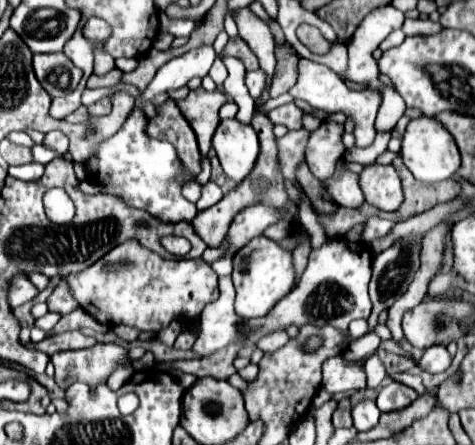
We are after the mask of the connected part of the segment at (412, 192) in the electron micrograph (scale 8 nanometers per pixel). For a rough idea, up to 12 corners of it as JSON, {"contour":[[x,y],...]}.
{"contour":[[401,159],[393,167],[401,175],[403,205],[397,215],[407,219],[453,199],[453,181],[417,183]]}

